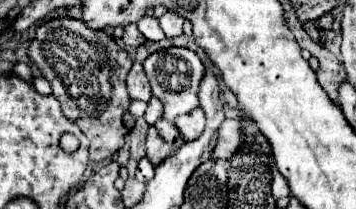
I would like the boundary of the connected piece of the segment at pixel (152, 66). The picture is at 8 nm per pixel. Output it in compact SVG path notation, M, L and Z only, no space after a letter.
M169 47L169 49L161 49L153 55L149 55L143 63L145 67L145 73L151 81L151 89L153 89L153 95L157 99L161 99L161 103L165 105L165 117L167 119L175 119L183 113L189 113L191 109L199 107L199 99L197 99L197 89L199 89L199 83L203 79L203 63L201 59L197 57L195 51L191 49L183 49L183 47Z

